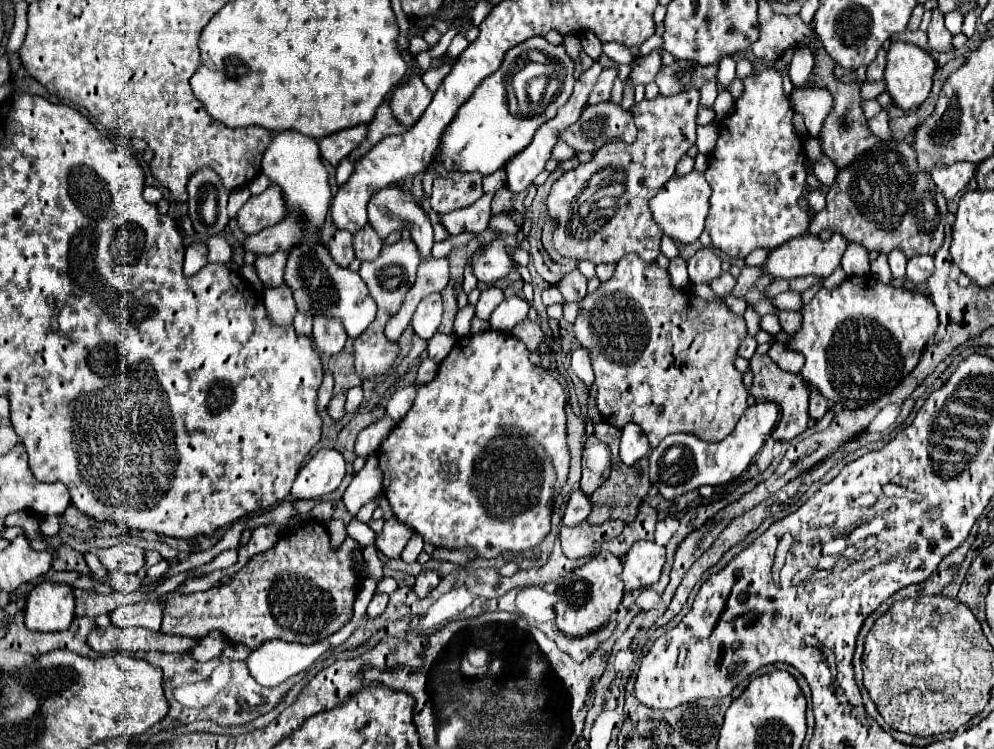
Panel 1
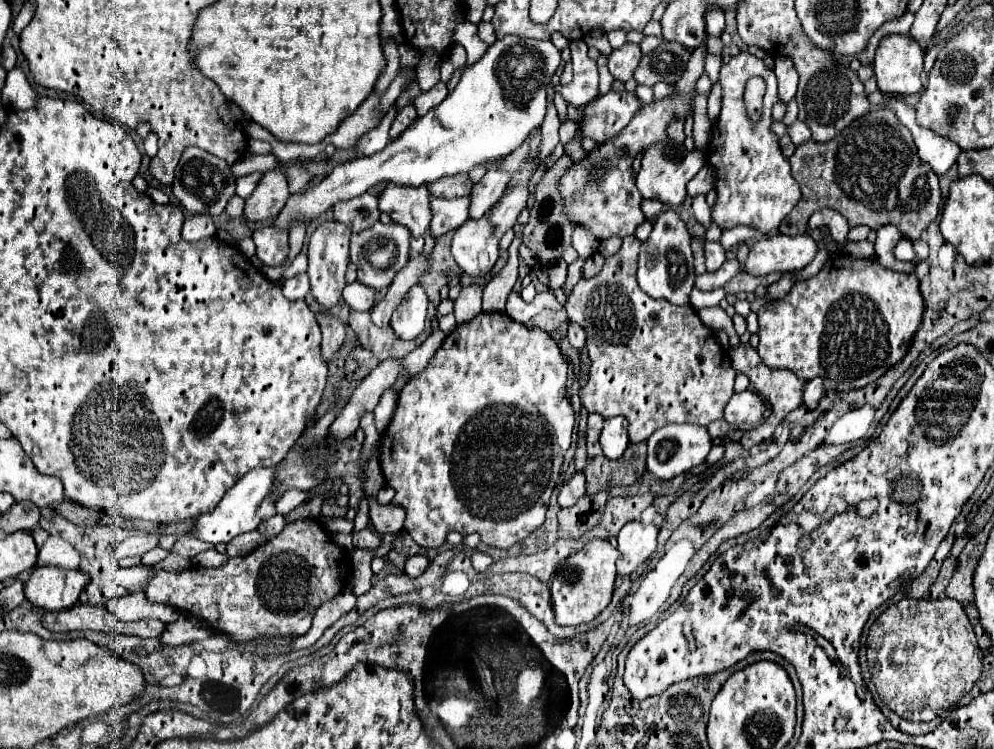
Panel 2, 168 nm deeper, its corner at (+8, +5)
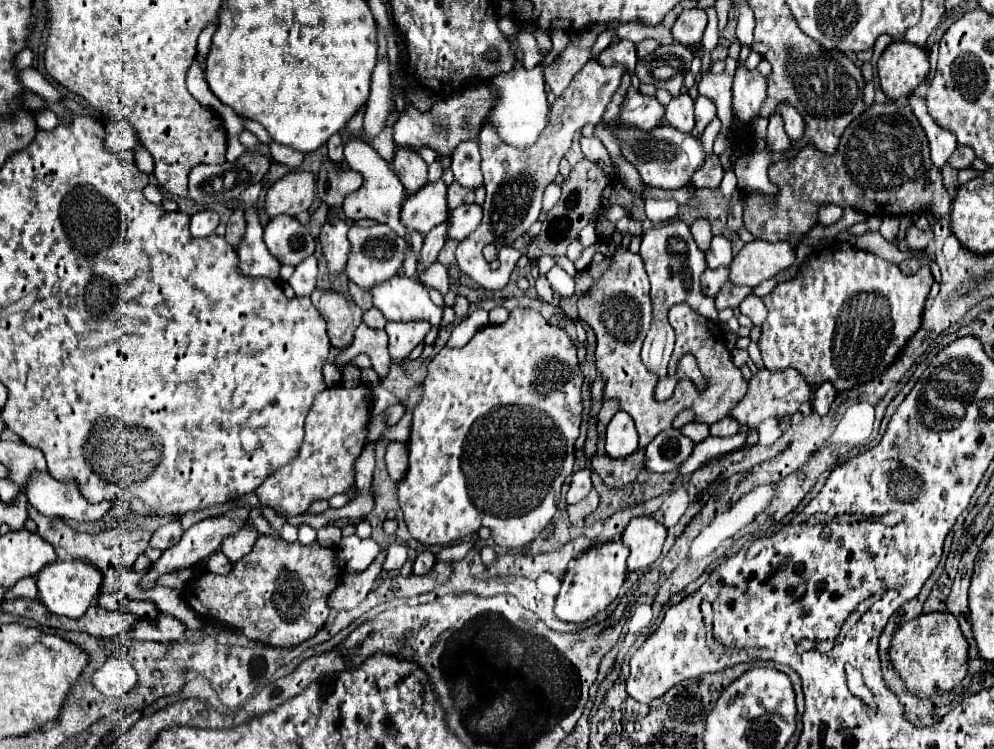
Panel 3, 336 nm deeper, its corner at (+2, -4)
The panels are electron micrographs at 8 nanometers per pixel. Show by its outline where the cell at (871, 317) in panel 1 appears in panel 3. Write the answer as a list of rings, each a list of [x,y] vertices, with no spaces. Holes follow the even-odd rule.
[[[824,248],[806,260],[800,278],[778,282],[774,290],[762,298],[768,308],[768,318],[762,324],[762,336],[758,340],[764,366],[770,370],[796,368],[812,388],[818,388],[824,380],[830,380],[838,392],[862,386],[886,372],[908,338],[918,332],[932,282],[934,278],[928,266],[906,276],[896,264],[860,248]]]

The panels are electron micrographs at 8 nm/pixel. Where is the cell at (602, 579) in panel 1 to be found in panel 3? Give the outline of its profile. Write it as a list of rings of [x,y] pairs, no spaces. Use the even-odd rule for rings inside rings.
[[[604,542],[574,558],[568,564],[560,594],[556,598],[554,606],[556,616],[562,622],[586,624],[590,618],[604,612],[614,602],[626,580],[626,558],[628,558],[628,548],[622,542]]]

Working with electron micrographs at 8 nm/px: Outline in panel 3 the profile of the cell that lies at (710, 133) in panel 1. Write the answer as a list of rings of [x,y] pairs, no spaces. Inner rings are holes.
[[[726,58],[726,70],[722,74],[708,74],[700,80],[698,90],[702,96],[710,98],[716,104],[717,115],[721,120],[720,132],[726,132],[731,128],[732,122],[732,76],[736,70],[736,64],[732,58]]]

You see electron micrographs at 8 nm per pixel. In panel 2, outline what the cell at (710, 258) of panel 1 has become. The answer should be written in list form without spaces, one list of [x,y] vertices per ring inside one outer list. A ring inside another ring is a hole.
[[[700,193],[694,197],[694,215],[700,223],[704,223],[704,227],[708,229],[708,223],[710,223],[710,205],[706,203],[706,195]]]

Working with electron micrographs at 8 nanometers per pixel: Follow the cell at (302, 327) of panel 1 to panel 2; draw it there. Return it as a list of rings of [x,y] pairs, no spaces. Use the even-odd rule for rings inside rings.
[[[300,273],[300,275],[296,275],[296,277],[284,279],[284,281],[282,281],[282,289],[284,289],[284,295],[286,295],[286,297],[304,299],[306,293],[310,291],[308,275],[306,275],[306,273]]]

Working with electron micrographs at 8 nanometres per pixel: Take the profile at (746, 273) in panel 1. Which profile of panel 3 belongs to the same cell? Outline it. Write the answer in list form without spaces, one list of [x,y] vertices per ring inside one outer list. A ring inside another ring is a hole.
[[[706,268],[702,274],[702,292],[706,296],[714,298],[718,294],[718,290],[728,282],[728,276],[730,276],[728,268],[718,268],[718,270]]]

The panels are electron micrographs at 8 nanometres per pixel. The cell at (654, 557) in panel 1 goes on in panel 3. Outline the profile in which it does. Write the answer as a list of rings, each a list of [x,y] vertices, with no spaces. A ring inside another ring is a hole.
[[[652,516],[634,518],[622,534],[622,542],[630,548],[628,570],[636,572],[656,562],[656,558],[662,552],[664,540],[666,540],[666,528]]]

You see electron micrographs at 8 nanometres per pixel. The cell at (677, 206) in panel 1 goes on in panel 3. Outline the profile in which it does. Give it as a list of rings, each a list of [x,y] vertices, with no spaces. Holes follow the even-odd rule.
[[[626,72],[622,76],[622,84],[620,88],[614,92],[612,100],[606,106],[604,118],[602,122],[616,126],[616,132],[620,136],[620,150],[624,154],[624,158],[638,170],[640,178],[644,184],[650,184],[654,188],[684,188],[686,184],[690,184],[694,172],[704,164],[704,152],[702,152],[702,144],[698,138],[694,138],[692,134],[682,134],[678,130],[674,130],[672,126],[658,126],[652,128],[648,132],[636,130],[636,128],[626,128],[622,124],[618,124],[618,112],[620,112],[620,104],[624,100],[624,94],[630,86],[630,74]]]

